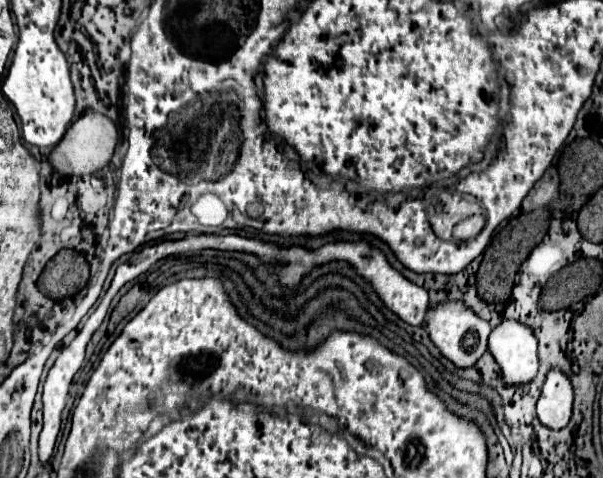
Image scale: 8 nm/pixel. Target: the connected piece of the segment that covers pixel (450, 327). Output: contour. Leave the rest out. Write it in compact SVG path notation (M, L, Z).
M446 299L438 305L430 305L426 309L424 323L426 323L426 331L428 331L430 339L434 341L434 345L442 351L444 357L454 361L456 367L474 365L480 359L480 355L486 351L486 339L492 331L488 321L474 315L474 311L470 311L470 307L466 307L466 303L462 303L458 299L454 299L454 301Z

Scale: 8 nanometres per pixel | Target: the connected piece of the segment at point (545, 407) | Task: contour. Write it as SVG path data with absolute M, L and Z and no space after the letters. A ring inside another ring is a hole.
M552 367L546 373L538 399L538 419L550 429L566 427L572 415L572 399L574 391L568 375L562 369Z

